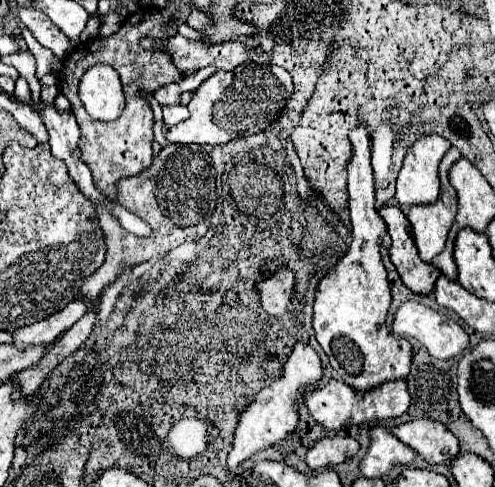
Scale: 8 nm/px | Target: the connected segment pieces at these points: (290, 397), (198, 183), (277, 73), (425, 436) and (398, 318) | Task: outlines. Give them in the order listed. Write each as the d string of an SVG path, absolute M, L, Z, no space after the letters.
M298 343L284 365L282 377L278 377L276 381L266 385L266 389L262 389L258 393L254 403L250 403L244 413L240 413L240 421L234 431L232 449L228 453L228 469L230 471L238 469L240 463L250 459L258 451L272 447L272 445L284 441L290 433L294 433L294 429L298 427L298 395L302 395L306 389L318 385L318 381L322 377L324 377L324 373L322 373L320 357L316 355L316 351L310 345Z
M166 145L154 157L152 165L142 175L118 181L120 195L118 195L116 203L126 207L134 215L142 217L152 227L152 237L148 237L148 239L132 237L126 229L120 227L118 219L112 217L108 209L104 209L102 205L96 205L108 251L106 251L104 265L84 281L84 285L78 293L80 297L90 299L92 305L96 305L102 289L116 279L122 265L134 267L134 265L144 263L148 259L158 259L158 257L170 259L170 255L174 251L184 251L186 245L190 245L192 241L198 241L198 237L202 237L200 229L194 229L194 223L198 219L202 219L200 217L202 213L194 213L194 211L200 211L202 205L206 207L206 199L204 199L206 187L204 187L204 179L200 179L198 173L200 171L196 171L192 165L188 169L178 169L178 145Z
M242 63L234 71L216 71L194 91L192 101L188 103L190 119L170 127L166 139L170 143L226 145L230 139L260 133L268 127L268 119L278 117L278 111L286 105L292 93L292 77L278 65Z
M432 419L406 421L396 425L392 433L422 455L430 465L450 465L450 461L460 453L458 439L442 423Z
M408 301L404 303L398 313L394 315L394 323L392 323L392 331L400 337L412 337L412 339L418 339L432 357L436 359L454 359L454 357L460 357L468 347L470 347L470 341L468 341L468 333L450 317L438 313L438 311L432 311L430 307L426 305L420 305L420 303L414 303L414 301Z

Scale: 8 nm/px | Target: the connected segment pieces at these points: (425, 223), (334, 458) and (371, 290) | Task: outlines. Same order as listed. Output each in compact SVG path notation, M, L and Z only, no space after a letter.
M450 147L450 151L444 155L444 159L440 163L440 197L438 197L438 201L432 203L432 205L414 205L410 209L410 213L408 213L408 219L412 223L412 231L414 231L414 241L416 241L420 259L424 263L430 263L438 253L442 253L446 237L448 237L448 231L450 231L450 225L454 225L454 217L458 213L458 197L454 193L454 187L448 181L448 171L460 157L462 155L458 153L458 149Z
M326 437L310 447L306 463L310 469L326 469L352 459L360 451L360 445L352 437Z
M366 125L350 131L354 157L348 165L348 211L352 221L354 241L348 253L338 261L334 271L324 277L314 301L314 331L316 341L330 359L338 377L364 393L388 381L406 379L412 365L412 345L406 339L392 335L386 327L388 309L392 303L388 271L382 263L380 241L388 233L386 223L374 207L374 177L370 165L370 137Z

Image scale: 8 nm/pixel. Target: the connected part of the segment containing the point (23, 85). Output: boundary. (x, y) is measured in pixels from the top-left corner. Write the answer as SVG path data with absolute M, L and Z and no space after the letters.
M20 77L20 79L16 81L16 91L14 91L14 95L16 95L20 101L24 101L24 103L28 103L28 105L32 105L32 107L36 109L36 105L34 105L32 99L30 99L30 87L28 87L28 83L26 83L24 77Z

